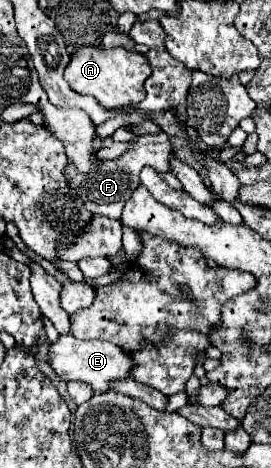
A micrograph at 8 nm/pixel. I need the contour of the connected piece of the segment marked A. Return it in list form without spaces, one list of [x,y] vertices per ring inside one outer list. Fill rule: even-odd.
[[[82,47],[70,59],[66,67],[66,81],[80,95],[92,95],[104,109],[124,109],[126,105],[138,105],[144,97],[144,81],[150,77],[152,69],[144,55],[118,49],[98,49],[98,47]]]

